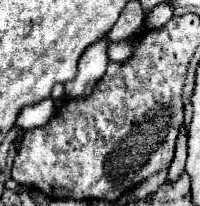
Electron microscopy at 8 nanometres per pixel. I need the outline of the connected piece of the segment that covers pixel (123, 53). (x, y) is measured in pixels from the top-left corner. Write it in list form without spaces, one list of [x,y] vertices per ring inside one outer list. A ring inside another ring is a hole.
[[[143,25],[143,27],[139,27],[133,35],[129,35],[127,39],[117,41],[117,43],[111,43],[111,45],[109,45],[109,59],[115,61],[115,63],[127,63],[127,61],[133,57],[135,45],[137,45],[139,37],[143,37],[145,31],[147,31],[147,27]]]

